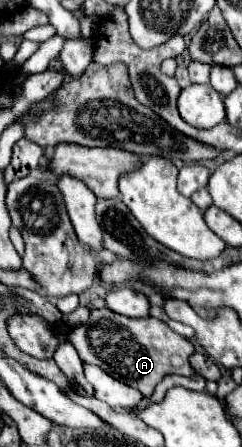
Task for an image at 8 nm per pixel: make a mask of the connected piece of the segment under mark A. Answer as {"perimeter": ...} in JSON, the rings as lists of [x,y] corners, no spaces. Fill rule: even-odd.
{"perimeter":[[[107,307],[93,309],[87,323],[69,329],[67,339],[73,343],[83,363],[99,365],[105,373],[109,373],[117,381],[125,381],[127,385],[139,389],[145,397],[151,397],[155,385],[169,373],[185,377],[193,375],[189,355],[195,349],[191,341],[171,331],[163,321],[155,317],[131,319]]]}

